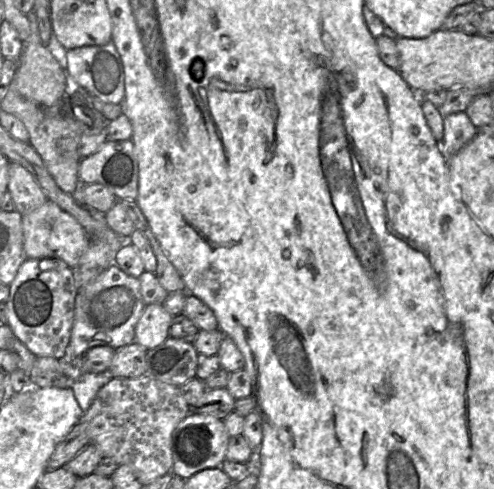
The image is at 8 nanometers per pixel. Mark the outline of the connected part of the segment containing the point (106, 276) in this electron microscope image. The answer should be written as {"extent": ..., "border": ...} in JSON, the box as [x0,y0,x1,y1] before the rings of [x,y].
{"extent":[64,263,145,365],"border":[[[113,263],[94,280],[79,287],[70,341],[64,357],[77,365],[77,360],[92,347],[110,346],[117,349],[133,343],[135,327],[145,307],[139,279],[128,275]]]}

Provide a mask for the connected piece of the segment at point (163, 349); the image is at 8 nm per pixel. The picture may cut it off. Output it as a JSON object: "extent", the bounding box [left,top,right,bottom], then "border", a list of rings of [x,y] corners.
{"extent":[145,337,198,387],"border":[[[168,337],[162,344],[147,350],[145,376],[176,387],[181,387],[196,377],[197,366],[198,352],[194,345],[191,342]]]}

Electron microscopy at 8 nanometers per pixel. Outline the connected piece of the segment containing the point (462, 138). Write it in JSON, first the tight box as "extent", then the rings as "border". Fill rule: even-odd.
{"extent":[440,112,477,160],"border":[[[466,112],[444,115],[443,139],[440,144],[446,160],[468,144],[477,133]]]}

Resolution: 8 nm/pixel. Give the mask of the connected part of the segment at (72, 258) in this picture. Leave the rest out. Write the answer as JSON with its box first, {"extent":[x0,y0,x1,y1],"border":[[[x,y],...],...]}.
{"extent":[22,200,90,268],"border":[[[51,200],[22,215],[22,229],[27,259],[58,258],[70,268],[77,268],[90,243],[90,238],[80,223]]]}

